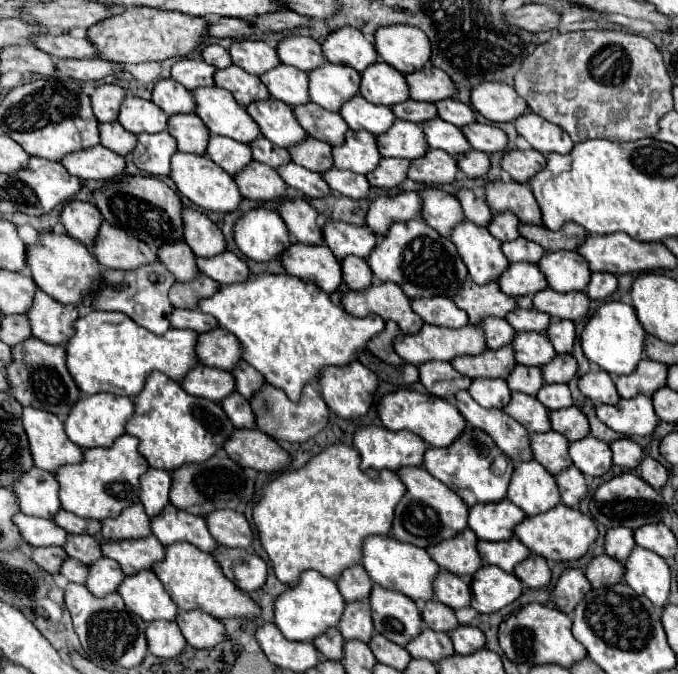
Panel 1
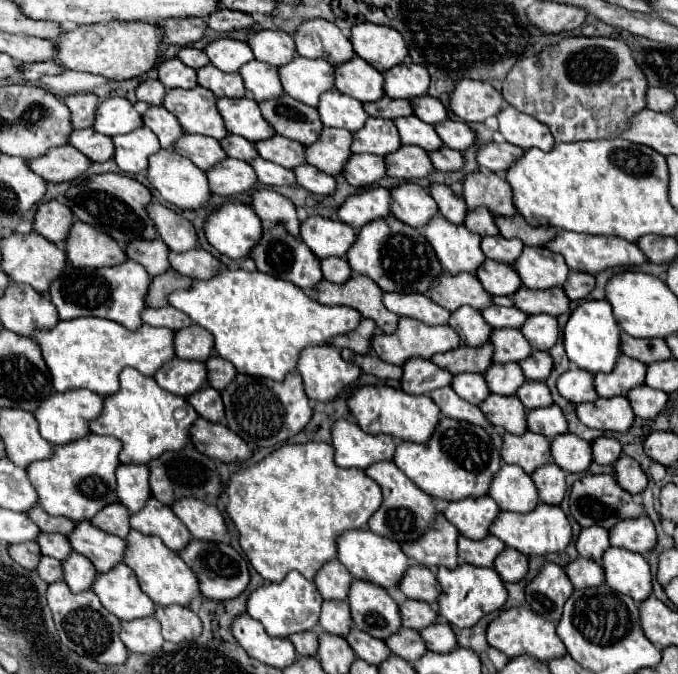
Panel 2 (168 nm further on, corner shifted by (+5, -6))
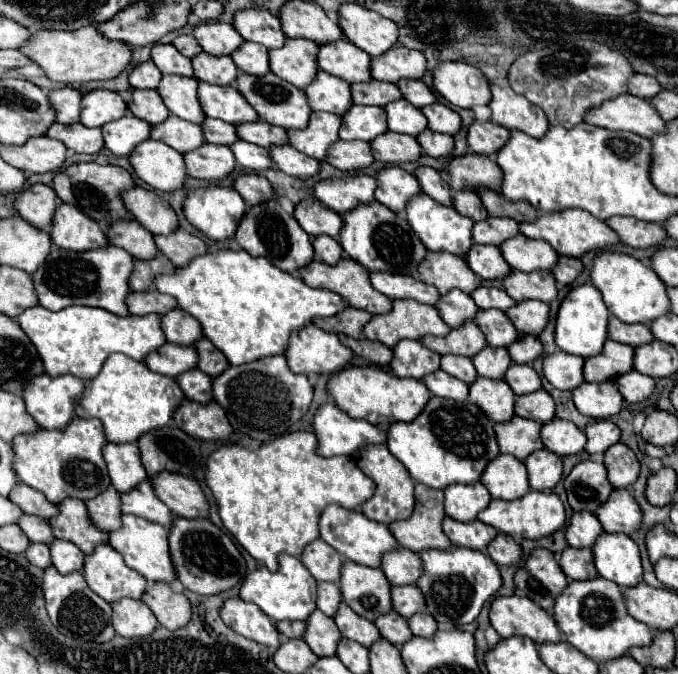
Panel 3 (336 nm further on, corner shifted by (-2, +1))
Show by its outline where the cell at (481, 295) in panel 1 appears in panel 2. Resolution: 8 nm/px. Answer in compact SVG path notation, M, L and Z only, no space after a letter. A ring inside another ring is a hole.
M443 274L431 286L431 300L447 310L457 310L465 304L473 306L475 310L485 310L493 306L491 296L473 274Z

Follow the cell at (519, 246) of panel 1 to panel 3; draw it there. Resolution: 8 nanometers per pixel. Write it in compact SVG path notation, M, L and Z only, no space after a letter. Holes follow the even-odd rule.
M486 217L472 225L472 241L484 245L500 245L516 233L520 233L518 223L508 217Z

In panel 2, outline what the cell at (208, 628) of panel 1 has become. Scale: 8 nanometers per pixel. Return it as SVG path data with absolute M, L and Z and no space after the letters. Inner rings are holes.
M155 606L155 618L163 626L163 638L169 642L191 642L201 636L199 616L185 606Z

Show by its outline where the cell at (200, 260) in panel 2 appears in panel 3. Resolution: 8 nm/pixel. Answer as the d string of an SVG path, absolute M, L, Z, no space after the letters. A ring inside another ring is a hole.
M178 227L174 233L170 235L154 235L156 247L160 253L164 253L176 267L184 267L192 257L198 257L202 253L206 253L206 245L202 239L198 239L196 235L184 231L182 227Z

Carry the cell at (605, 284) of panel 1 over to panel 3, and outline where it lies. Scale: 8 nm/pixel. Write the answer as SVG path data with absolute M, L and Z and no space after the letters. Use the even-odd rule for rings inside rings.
M560 257L556 267L552 267L552 277L556 279L556 283L568 285L568 283L572 283L578 277L580 271L582 271L582 263L578 259Z

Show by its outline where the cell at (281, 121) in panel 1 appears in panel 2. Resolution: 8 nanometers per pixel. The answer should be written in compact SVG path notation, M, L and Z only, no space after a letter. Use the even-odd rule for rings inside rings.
M219 98L217 108L225 120L225 126L231 134L243 136L249 142L261 142L265 138L273 138L273 126L261 118L259 104L249 98Z

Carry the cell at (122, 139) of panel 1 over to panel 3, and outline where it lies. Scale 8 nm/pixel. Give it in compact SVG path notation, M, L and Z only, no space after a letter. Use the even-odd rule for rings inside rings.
M54 123L46 133L50 139L58 139L66 145L66 149L72 149L76 153L100 153L104 149L104 139L100 129L88 129L80 123L72 125L60 125Z

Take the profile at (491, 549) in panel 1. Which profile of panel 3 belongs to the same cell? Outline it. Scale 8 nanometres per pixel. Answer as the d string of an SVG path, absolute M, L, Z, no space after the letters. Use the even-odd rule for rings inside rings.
M444 517L442 521L442 529L446 533L446 537L460 547L468 547L468 549L476 549L476 551L484 551L486 545L496 537L496 529L484 525L482 521L472 521L472 523L462 523L462 521L454 521L450 517Z

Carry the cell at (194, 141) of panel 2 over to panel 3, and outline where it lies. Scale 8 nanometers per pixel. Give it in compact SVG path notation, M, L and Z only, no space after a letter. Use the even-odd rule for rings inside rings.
M170 115L164 123L150 125L150 139L164 141L166 145L174 147L180 153L192 151L204 143L204 135L202 135L200 125L188 123L180 117L174 117L174 115Z

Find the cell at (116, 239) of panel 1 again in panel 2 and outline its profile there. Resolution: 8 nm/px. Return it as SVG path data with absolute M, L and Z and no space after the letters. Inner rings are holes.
M75 220L67 238L67 258L81 268L105 268L125 262L125 250L109 234Z

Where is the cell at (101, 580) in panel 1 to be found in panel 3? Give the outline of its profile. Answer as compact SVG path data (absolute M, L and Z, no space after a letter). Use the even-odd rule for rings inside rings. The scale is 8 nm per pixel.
M52 541L50 543L50 557L52 557L52 565L60 571L60 573L70 573L70 571L80 571L84 565L84 553L68 541Z

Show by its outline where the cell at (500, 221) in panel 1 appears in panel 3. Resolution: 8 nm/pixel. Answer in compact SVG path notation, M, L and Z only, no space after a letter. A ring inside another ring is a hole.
M468 189L454 193L454 197L452 197L452 207L454 207L460 215L470 217L470 219L474 219L474 221L480 221L480 219L486 217L486 211L484 211L484 207L482 207L482 203L480 203L480 197L478 197L474 191L468 191Z

